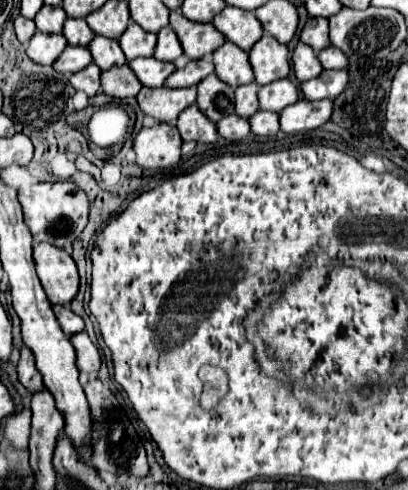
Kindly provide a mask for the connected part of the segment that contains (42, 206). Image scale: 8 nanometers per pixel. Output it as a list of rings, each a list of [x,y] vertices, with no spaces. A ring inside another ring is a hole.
[[[37,182],[27,190],[19,190],[19,202],[23,208],[23,220],[33,236],[33,244],[51,242],[53,246],[69,248],[87,226],[89,202],[83,190],[73,182]]]

